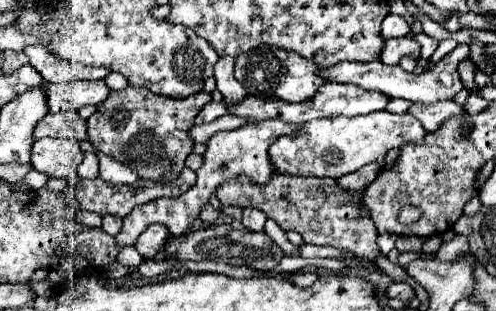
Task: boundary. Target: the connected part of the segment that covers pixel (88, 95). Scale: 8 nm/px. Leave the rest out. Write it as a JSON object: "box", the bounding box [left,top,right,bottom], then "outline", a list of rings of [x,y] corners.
{"box":[45,81,109,113],"outline":[[[73,81],[73,83],[49,83],[45,89],[49,113],[75,111],[83,105],[99,105],[109,97],[109,87],[103,81]]]}

